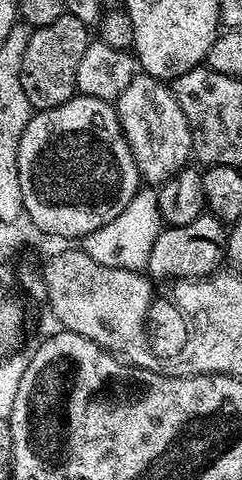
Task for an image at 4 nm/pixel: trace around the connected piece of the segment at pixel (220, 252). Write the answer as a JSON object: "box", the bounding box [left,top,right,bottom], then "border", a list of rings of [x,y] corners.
{"box":[147,212,226,280],"border":[[[203,212],[195,220],[191,220],[191,224],[165,226],[159,240],[155,240],[155,248],[151,248],[151,260],[147,267],[148,277],[153,280],[196,280],[218,273],[226,261],[226,233],[226,227],[222,222],[208,212]]]}

